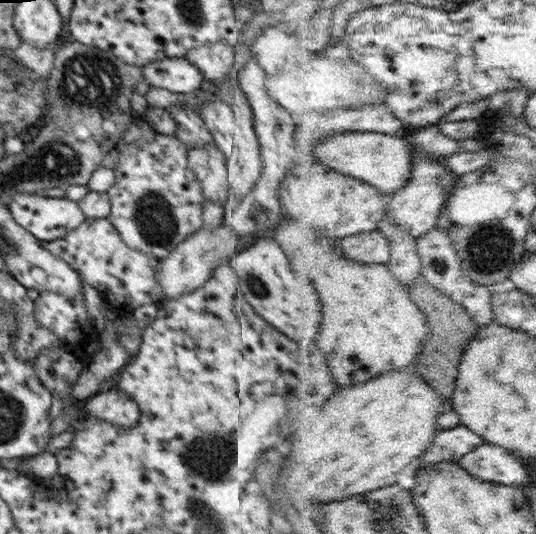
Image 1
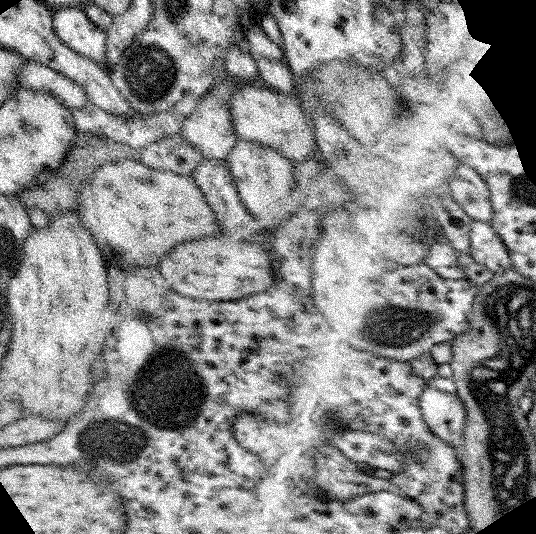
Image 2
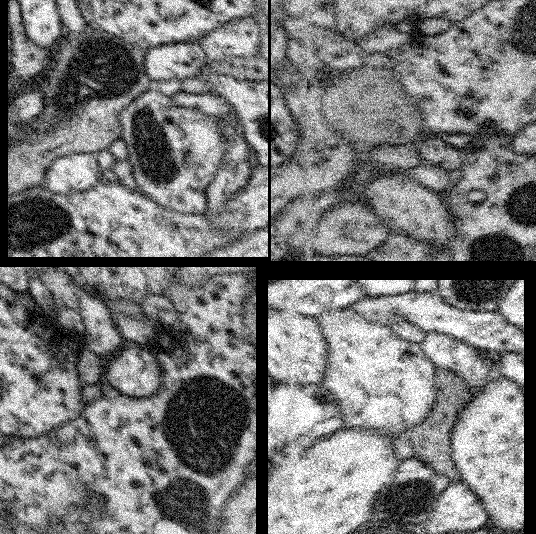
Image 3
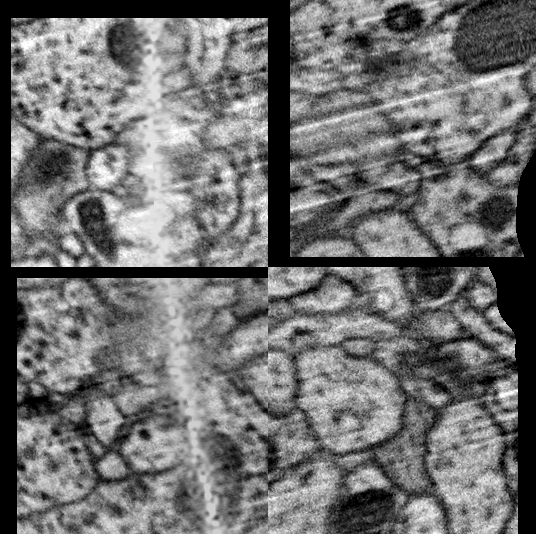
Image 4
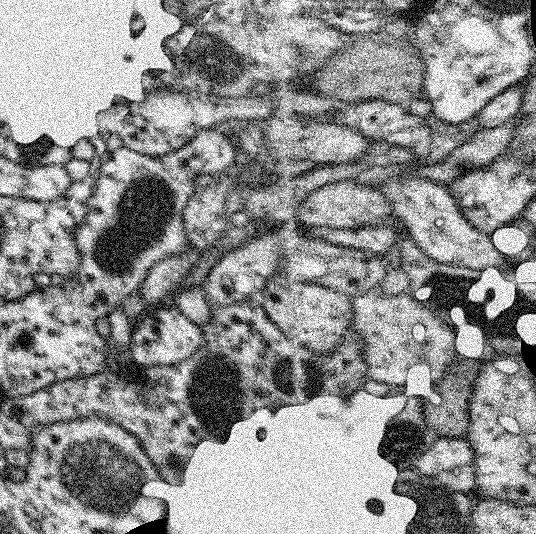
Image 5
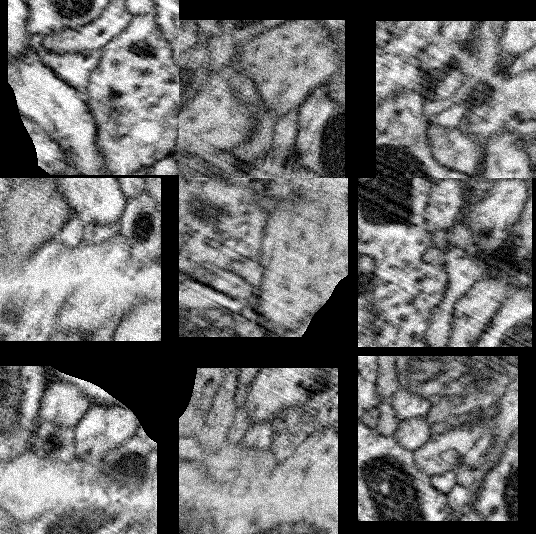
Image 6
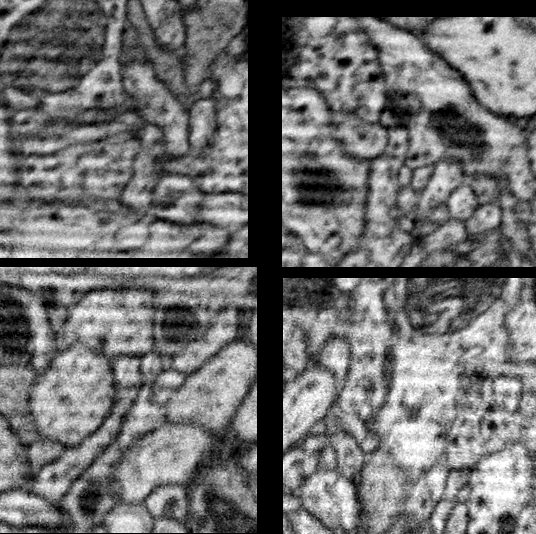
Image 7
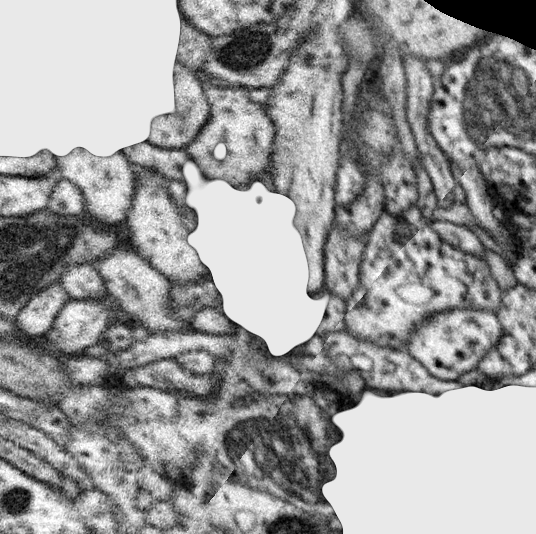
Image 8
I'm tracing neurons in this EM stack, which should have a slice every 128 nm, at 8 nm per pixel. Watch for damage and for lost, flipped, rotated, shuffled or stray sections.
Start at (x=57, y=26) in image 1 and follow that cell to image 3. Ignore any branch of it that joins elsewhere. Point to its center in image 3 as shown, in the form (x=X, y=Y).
(x=38, y=5)

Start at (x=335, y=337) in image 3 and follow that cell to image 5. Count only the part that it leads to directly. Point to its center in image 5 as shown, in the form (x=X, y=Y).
(x=407, y=344)

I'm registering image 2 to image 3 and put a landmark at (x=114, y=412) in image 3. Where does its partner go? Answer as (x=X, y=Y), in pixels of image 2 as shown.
(x=231, y=456)

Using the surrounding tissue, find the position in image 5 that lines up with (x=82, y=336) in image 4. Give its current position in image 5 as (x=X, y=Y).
(x=92, y=223)

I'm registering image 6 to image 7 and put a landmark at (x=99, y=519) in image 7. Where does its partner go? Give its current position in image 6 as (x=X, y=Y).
(x=123, y=462)

